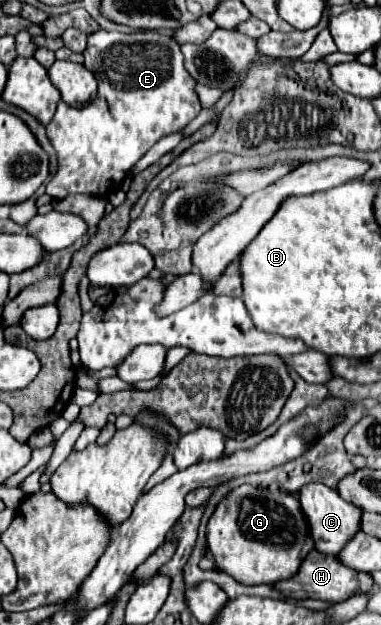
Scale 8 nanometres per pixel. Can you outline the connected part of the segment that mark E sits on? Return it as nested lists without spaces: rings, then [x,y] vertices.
[[[97,31],[89,35],[87,49],[83,53],[85,67],[95,75],[99,83],[97,97],[85,107],[57,105],[57,111],[47,125],[47,135],[57,151],[59,169],[47,185],[47,195],[53,199],[65,199],[71,193],[87,193],[107,197],[115,193],[129,173],[129,169],[163,137],[181,131],[201,111],[197,93],[193,93],[193,77],[185,73],[183,55],[179,43],[173,37],[165,37],[157,31],[135,31],[135,33],[109,33]]]

